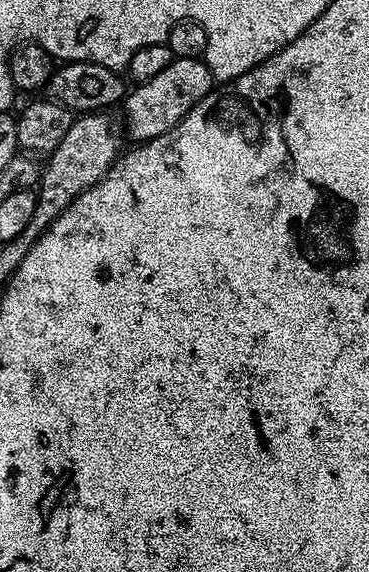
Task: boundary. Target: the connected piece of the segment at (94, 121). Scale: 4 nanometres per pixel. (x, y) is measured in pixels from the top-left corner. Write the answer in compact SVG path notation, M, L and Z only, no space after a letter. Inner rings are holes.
M103 114L80 115L78 119L76 119L74 126L69 130L69 134L65 134L65 138L63 139L63 141L61 141L61 143L56 146L54 152L50 153L49 160L51 160L51 162L48 164L47 168L45 166L45 169L42 171L41 183L38 185L37 188L37 199L35 201L35 209L33 210L33 219L32 221L29 222L29 226L27 226L23 231L23 233L20 234L19 236L23 240L27 240L27 244L30 248L33 247L33 245L35 245L37 241L39 241L39 239L41 238L41 234L44 232L44 230L47 229L53 223L53 221L56 220L58 216L61 215L61 213L63 213L64 210L66 210L71 205L72 202L75 201L75 199L79 197L81 193L87 190L89 186L93 186L94 184L96 184L96 182L98 182L98 180L101 177L105 176L107 174L107 171L111 169L112 164L115 163L117 159L117 151L115 152L115 138L111 134L110 122L107 121L106 118L103 116L106 115Z

